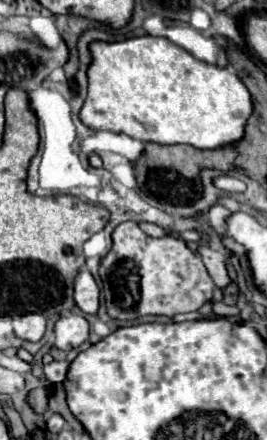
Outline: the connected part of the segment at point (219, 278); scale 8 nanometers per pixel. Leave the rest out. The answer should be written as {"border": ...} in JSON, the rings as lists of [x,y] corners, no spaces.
{"border":[[[202,245],[200,249],[200,255],[204,259],[204,265],[210,273],[210,277],[214,279],[214,283],[224,291],[228,285],[230,285],[230,275],[228,275],[228,263],[226,263],[226,255],[220,253],[220,251],[214,251],[210,249],[208,245]]]}

